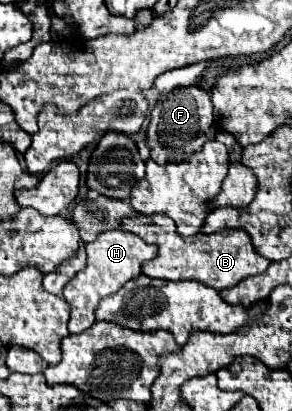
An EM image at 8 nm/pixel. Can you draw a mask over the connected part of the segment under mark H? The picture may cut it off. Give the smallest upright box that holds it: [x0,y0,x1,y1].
[62,229,156,333]

